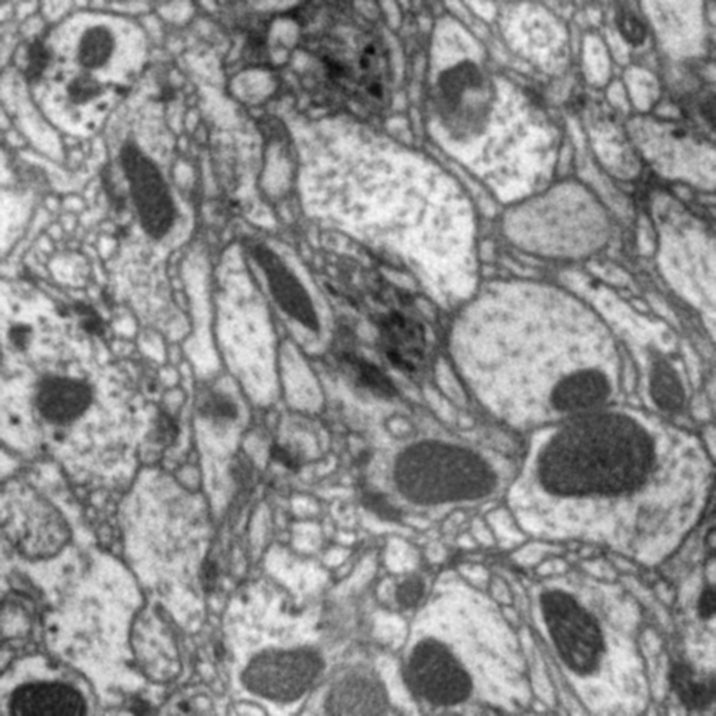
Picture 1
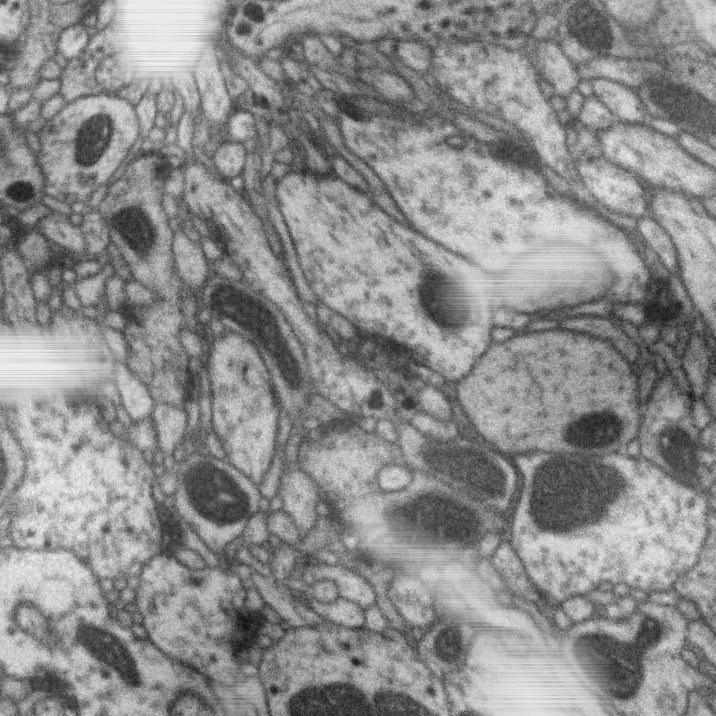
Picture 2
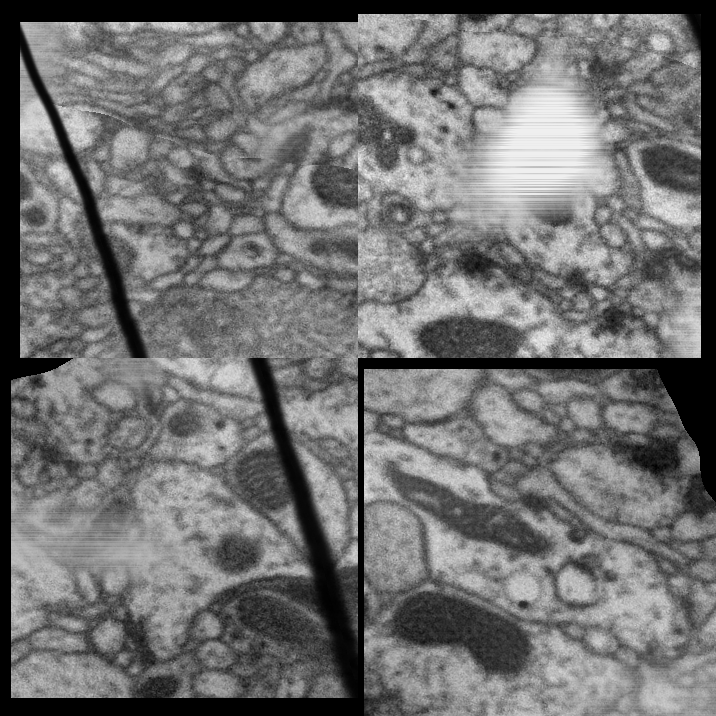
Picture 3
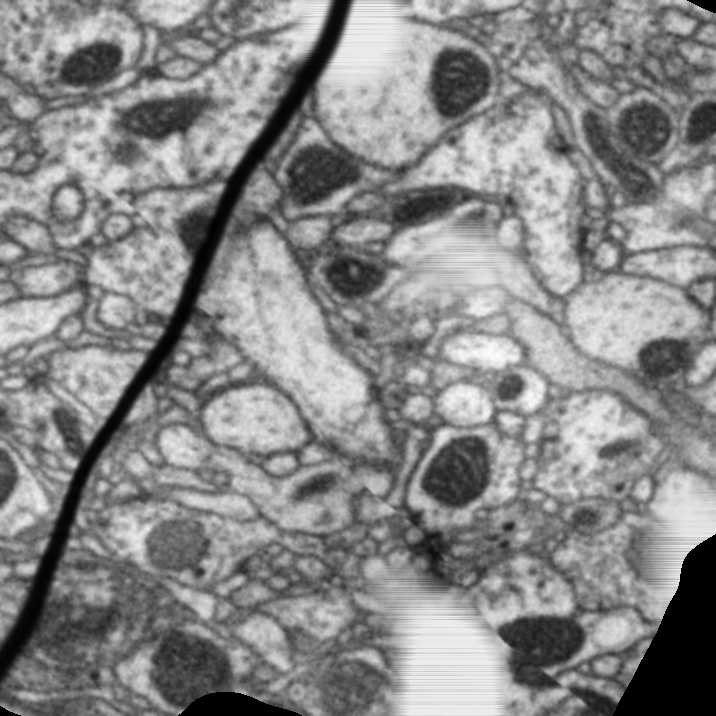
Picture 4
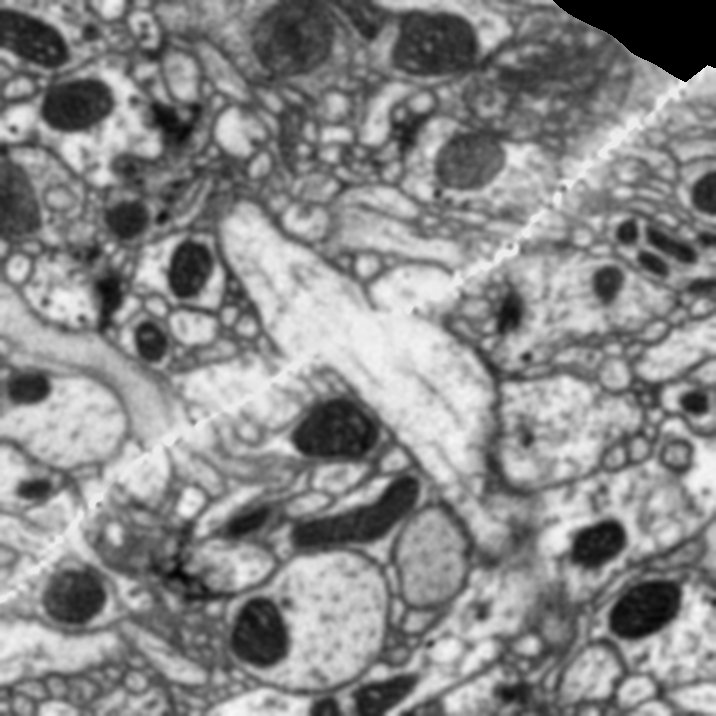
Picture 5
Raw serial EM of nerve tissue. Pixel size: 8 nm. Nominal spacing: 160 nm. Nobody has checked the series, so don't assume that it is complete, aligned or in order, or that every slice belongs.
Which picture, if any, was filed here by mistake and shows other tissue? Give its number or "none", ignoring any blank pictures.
none

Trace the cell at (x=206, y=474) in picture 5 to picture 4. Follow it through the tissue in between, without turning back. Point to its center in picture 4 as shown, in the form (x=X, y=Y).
(x=516, y=280)

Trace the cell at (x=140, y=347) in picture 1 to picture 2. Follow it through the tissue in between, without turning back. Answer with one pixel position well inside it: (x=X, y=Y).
(x=169, y=425)

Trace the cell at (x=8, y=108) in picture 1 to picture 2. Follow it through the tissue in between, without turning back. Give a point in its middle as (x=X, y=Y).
(x=53, y=224)

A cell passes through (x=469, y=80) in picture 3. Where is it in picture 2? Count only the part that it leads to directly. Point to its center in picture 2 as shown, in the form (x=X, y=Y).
(x=352, y=587)

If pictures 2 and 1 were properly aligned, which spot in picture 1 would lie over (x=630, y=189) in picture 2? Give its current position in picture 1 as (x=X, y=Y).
(x=625, y=160)

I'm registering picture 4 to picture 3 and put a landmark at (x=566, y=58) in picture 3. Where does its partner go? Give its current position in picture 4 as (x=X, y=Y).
(x=436, y=360)

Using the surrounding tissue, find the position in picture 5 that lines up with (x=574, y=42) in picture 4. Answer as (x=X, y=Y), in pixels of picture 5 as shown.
(x=144, y=674)

